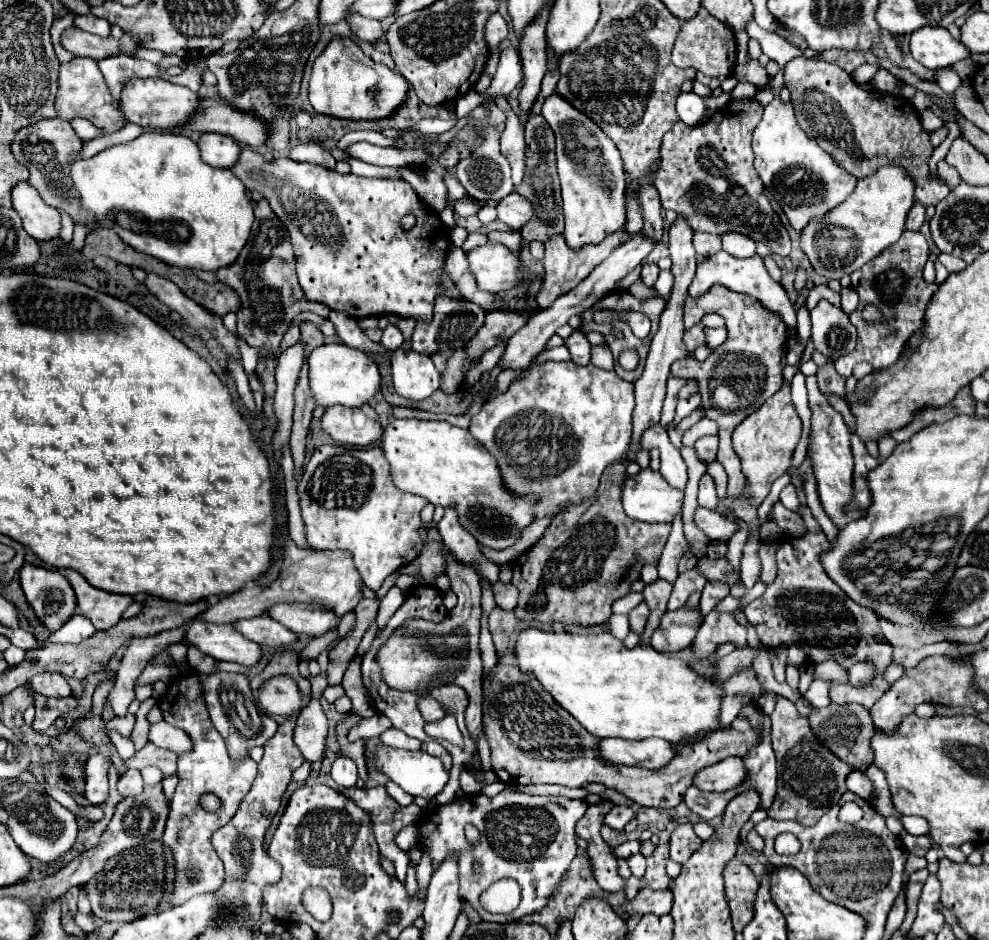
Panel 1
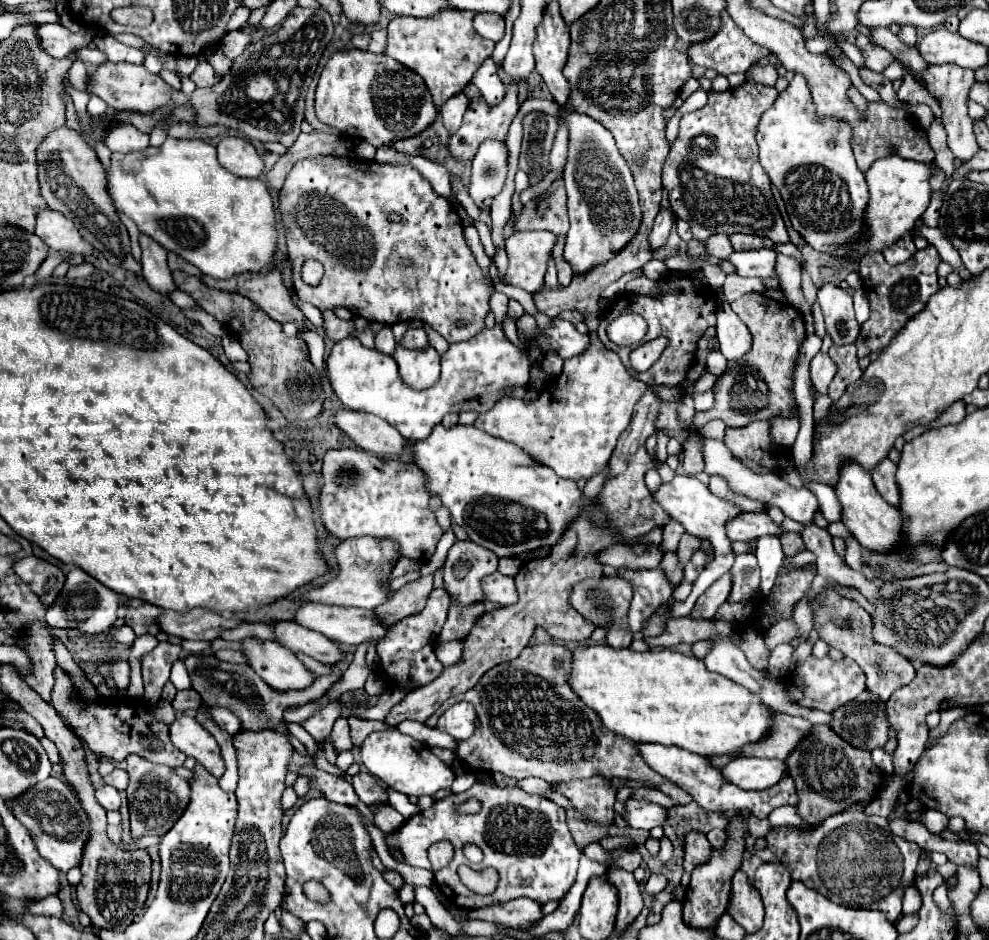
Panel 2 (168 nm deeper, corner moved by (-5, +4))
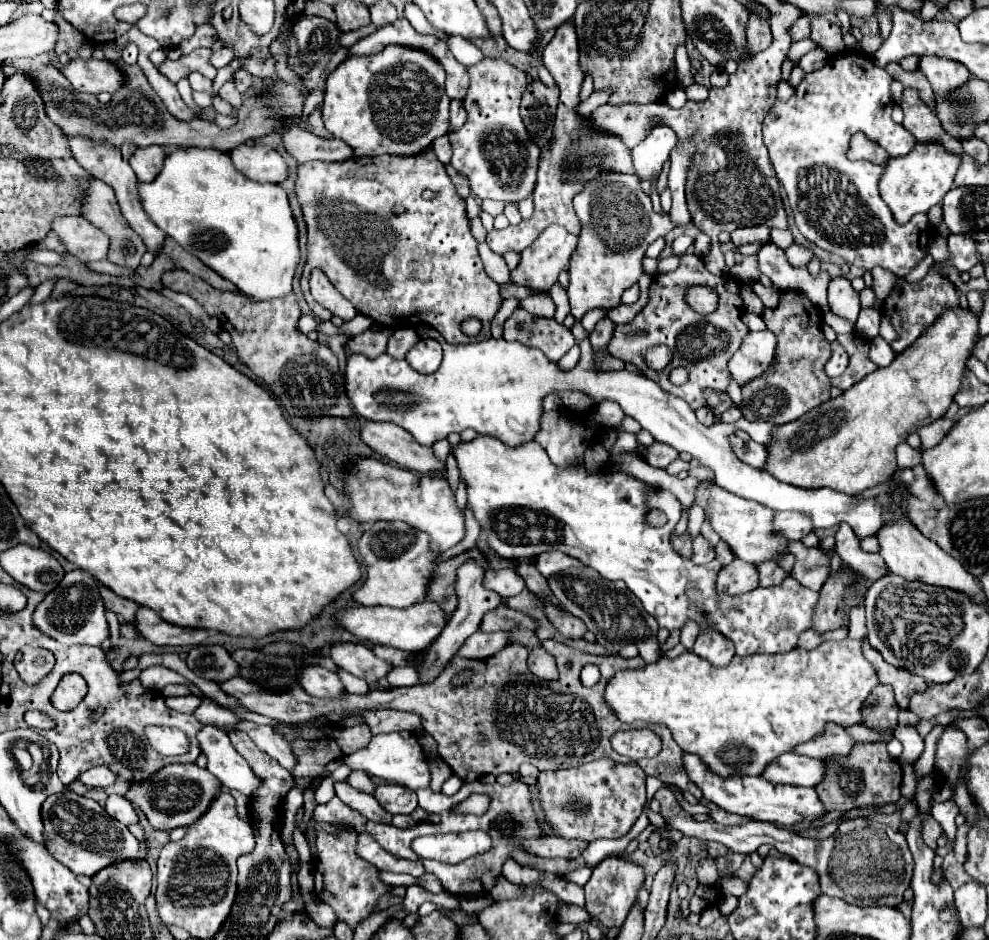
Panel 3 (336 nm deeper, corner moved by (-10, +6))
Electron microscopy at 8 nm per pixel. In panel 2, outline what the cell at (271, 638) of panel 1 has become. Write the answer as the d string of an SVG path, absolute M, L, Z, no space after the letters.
M279 622L275 624L275 634L279 638L279 644L287 646L289 650L297 652L305 652L311 658L327 664L327 666L335 666L343 660L343 652L339 650L339 646L325 638L319 632L307 630L297 622Z

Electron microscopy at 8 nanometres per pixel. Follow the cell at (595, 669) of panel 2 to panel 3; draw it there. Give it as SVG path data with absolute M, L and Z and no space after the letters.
M840 640L840 642L822 642L822 646L814 648L814 650L790 650L786 654L754 654L754 656L746 656L746 658L736 658L724 666L724 668L716 668L712 666L710 662L698 658L694 652L684 652L676 658L666 658L666 656L660 656L658 662L654 664L646 664L642 668L636 668L636 670L618 670L610 682L606 684L606 690L604 690L604 700L606 704L610 706L610 710L618 716L620 722L624 724L634 724L634 722L648 722L648 724L662 724L662 726L668 726L670 732L672 732L672 738L678 742L678 746L682 746L684 752L690 752L690 754L698 754L704 764L708 764L708 768L720 776L734 776L734 774L740 774L740 776L760 776L764 766L770 764L776 756L784 754L784 752L790 752L796 744L800 742L806 742L810 738L816 738L818 734L822 734L824 730L824 722L836 722L840 726L850 726L850 724L860 724L862 722L862 716L860 716L860 706L864 702L864 698L870 694L870 690L878 684L878 678L876 678L876 672L872 668L872 664L862 656L862 650L860 650L862 642L860 640Z

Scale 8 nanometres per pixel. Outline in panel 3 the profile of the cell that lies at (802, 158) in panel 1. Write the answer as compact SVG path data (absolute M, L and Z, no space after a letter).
M842 52L834 56L832 64L822 66L816 72L810 72L796 86L790 100L776 100L764 118L764 144L770 152L772 166L780 184L784 186L794 220L804 238L814 242L818 248L842 256L848 264L870 270L872 266L882 266L896 276L906 276L926 254L926 244L932 234L926 214L914 216L908 224L898 224L892 218L890 208L878 194L878 180L884 166L876 166L868 160L848 160L846 150L850 136L854 132L864 132L870 140L882 144L890 158L908 154L916 140L902 126L892 120L892 94L890 94L892 76L884 68L878 68L866 52Z

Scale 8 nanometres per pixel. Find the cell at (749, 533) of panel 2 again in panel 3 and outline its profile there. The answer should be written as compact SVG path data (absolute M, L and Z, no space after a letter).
M776 512L774 514L774 534L780 534L788 540L802 540L812 530L814 530L812 522L804 514L798 514L798 512Z

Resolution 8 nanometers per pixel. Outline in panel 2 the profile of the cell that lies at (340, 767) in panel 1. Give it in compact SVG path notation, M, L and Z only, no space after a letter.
M359 772L357 776L353 776L353 788L359 800L363 800L365 804L387 804L389 802L387 790L367 772Z

